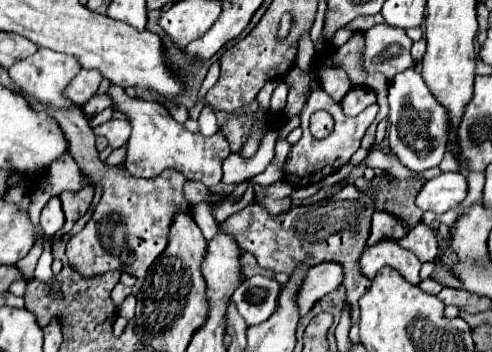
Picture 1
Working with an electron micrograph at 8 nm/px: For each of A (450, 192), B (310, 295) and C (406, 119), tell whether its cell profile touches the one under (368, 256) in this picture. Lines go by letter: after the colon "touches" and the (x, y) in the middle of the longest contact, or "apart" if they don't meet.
A: apart
B: apart
C: apart

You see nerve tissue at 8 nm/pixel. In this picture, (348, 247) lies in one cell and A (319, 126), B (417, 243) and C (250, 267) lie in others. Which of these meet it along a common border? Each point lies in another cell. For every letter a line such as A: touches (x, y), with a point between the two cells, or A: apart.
A: apart
B: apart
C: touches (257, 261)

